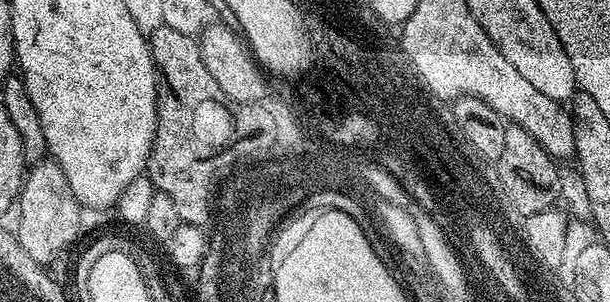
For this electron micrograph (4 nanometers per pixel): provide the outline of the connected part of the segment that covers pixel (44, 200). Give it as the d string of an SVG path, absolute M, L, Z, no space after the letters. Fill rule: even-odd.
M43 160L29 167L22 184L22 193L16 202L16 214L18 210L18 232L21 235L18 239L19 245L23 247L29 256L35 258L47 258L52 253L54 244L64 240L65 230L69 229L72 220L79 217L80 203L75 200L72 188L60 168L60 164L53 160Z

